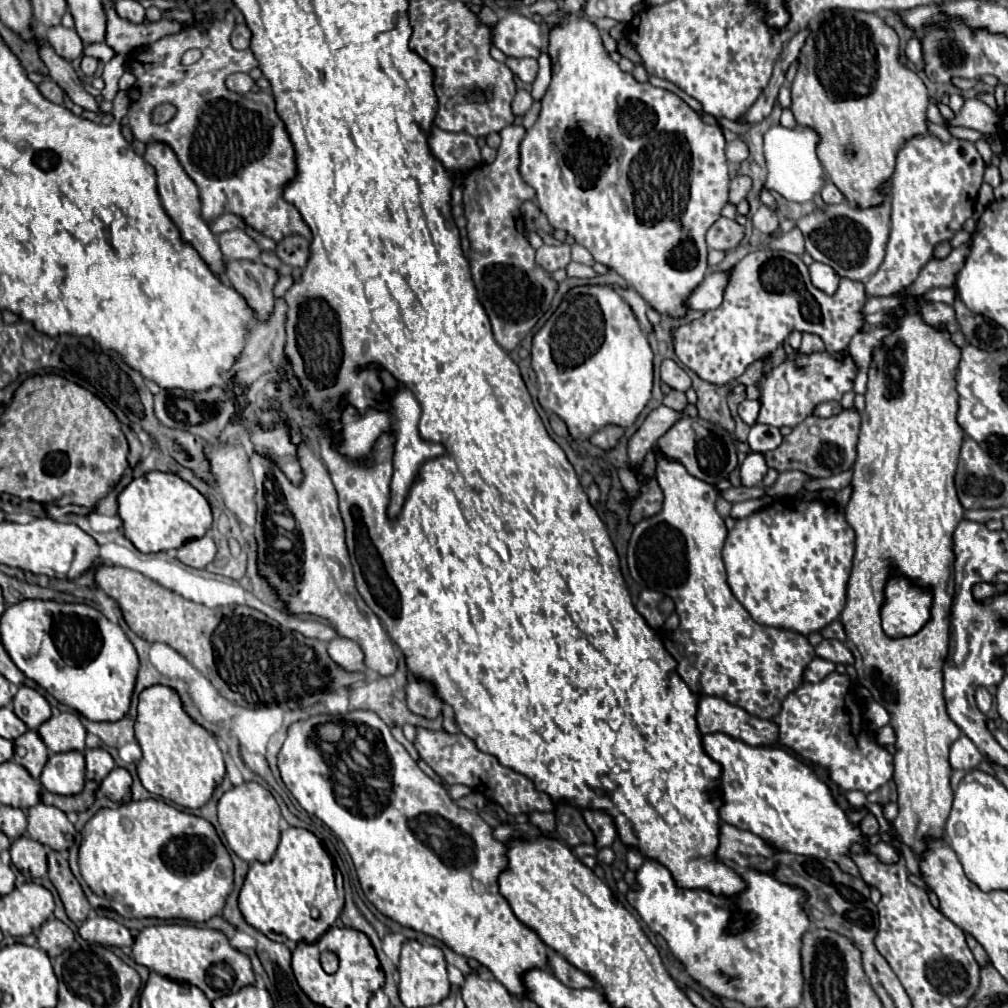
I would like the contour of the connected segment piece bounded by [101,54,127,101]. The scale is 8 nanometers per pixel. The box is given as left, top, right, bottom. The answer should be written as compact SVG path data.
M115 56L113 60L105 62L105 68L103 68L103 80L105 80L105 88L101 92L101 96L106 101L113 100L115 94L117 94L117 82L119 78L123 76L123 72L127 70L127 60L123 56Z

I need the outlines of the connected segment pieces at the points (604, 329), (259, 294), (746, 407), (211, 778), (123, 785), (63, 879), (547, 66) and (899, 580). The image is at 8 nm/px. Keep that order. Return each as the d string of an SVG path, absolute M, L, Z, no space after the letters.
M585 284L571 288L559 308L533 336L531 360L539 382L541 406L565 420L569 434L575 440L589 440L607 424L617 424L623 428L631 426L651 398L653 352L647 334L639 328L631 306L611 286Z
M225 260L225 280L245 296L259 320L273 310L273 286L279 280L277 270L255 260Z
M743 400L739 404L739 416L745 424L753 426L757 420L757 414L759 414L759 402L757 400Z
M155 684L139 694L135 738L143 746L143 756L137 762L139 780L155 796L185 808L199 808L225 776L223 752L217 740L183 710L179 694L169 686Z
M125 768L111 770L101 782L101 792L113 802L121 802L121 798L129 792L129 788L131 788L131 774Z
M49 850L47 860L49 860L49 880L57 888L59 896L61 896L61 902L67 910L67 916L75 924L81 924L83 920L87 920L87 916L91 912L91 906L89 906L77 878L69 870L67 852Z
M543 52L539 56L539 74L537 74L537 78L533 82L533 90L531 90L531 94L533 94L535 100L543 98L549 82L551 82L551 60L549 60L547 52Z
M891 572L883 590L881 626L889 638L917 634L931 620L933 592L899 572Z

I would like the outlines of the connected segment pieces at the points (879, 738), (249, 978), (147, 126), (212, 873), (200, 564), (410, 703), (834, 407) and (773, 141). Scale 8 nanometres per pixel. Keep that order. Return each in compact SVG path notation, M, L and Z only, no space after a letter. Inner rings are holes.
M886 725L876 732L876 741L880 745L893 745L895 743L895 740L895 732L890 725Z
M159 924L141 930L133 944L133 960L155 970L171 980L189 982L205 992L209 1000L225 994L235 994L243 986L255 984L255 974L249 958L235 950L223 932L211 928L197 928L187 924Z
M227 12L227 16L225 16L223 20L215 20L215 22L209 26L209 30L207 30L205 34L201 32L203 26L205 26L205 22L201 22L201 26L187 28L187 30L175 34L175 36L165 36L165 38L161 38L159 42L155 42L155 44L151 44L151 46L143 46L143 48L135 50L135 58L129 60L129 70L137 76L137 84L135 84L133 88L129 88L129 98L131 98L131 106L129 106L129 126L131 126L131 130L133 130L133 136L135 136L137 140L145 142L145 144L147 144L149 140L159 140L159 142L165 142L165 144L169 144L169 146L173 148L173 152L177 154L181 166L185 168L185 172L189 174L189 178L191 178L191 180L197 184L197 188L199 188L199 196L201 196L201 204L203 204L201 216L203 216L203 220L205 220L207 224L211 224L211 222L213 222L215 218L219 218L221 214L233 212L233 214L239 214L239 216L241 216L251 228L255 228L259 234L263 234L263 236L267 236L267 238L273 238L275 242L283 240L285 236L311 238L311 230L309 230L309 226L305 224L305 220L303 220L303 216L299 214L299 210L297 210L293 204L289 204L289 202L283 200L283 188L295 178L295 174L297 174L297 162L295 162L295 148L293 148L293 142L291 142L291 138L289 138L289 132L287 132L283 120L279 118L279 114L275 112L275 102L273 102L273 100L267 100L267 104L265 104L265 100L253 102L249 96L245 96L245 94L235 94L235 92L229 92L229 90L225 88L225 76L231 74L231 66L255 66L255 64L257 64L257 60L255 60L255 56L253 56L251 50L235 50L235 48L231 46L231 42L229 42L231 30L235 28L235 16L233 16L233 12ZM189 48L199 48L199 50L203 52L203 56L201 56L201 60L197 60L195 64L183 66L183 64L181 64L181 56L183 56L185 50L189 50ZM163 102L171 102L173 106L177 106L177 114L175 114L175 118L169 120L167 124L153 124L153 122L151 122L151 110L153 110L155 106L163 104Z
M133 800L115 810L101 808L81 834L81 876L95 894L111 900L119 916L207 922L221 914L233 890L233 862L215 828L163 800Z
M211 536L189 540L177 550L177 560L191 568L205 568L215 558L215 544Z
M409 678L407 682L407 708L413 714L419 714L423 718L437 718L441 714L443 702L433 694L433 688L427 682L419 682L415 678Z
M825 402L821 404L817 410L815 410L815 416L823 416L823 418L829 418L833 414L839 414L841 412L841 404L839 402Z
M773 126L765 134L765 160L767 160L767 184L765 188L777 190L783 198L793 200L793 202L809 202L813 196L821 190L825 170L815 154L815 146L819 142L819 136L811 128L801 128L797 126L795 130L783 128L783 126Z

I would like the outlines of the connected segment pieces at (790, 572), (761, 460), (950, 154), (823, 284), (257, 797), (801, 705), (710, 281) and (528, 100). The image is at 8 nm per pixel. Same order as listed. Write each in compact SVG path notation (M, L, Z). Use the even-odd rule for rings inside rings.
M783 498L743 520L737 520L735 528L727 536L723 562L727 568L729 588L753 620L765 626L785 628L809 636L839 618L845 606L845 588L851 572L853 550L855 534L841 508L823 500L805 502L799 498Z
M759 452L747 454L745 462L741 464L741 482L743 486L761 486L761 480L767 472L765 456Z
M933 134L915 136L909 140L897 154L897 168L893 174L893 190L891 190L891 232L885 250L883 266L867 280L865 290L869 296L893 296L903 288L911 286L919 274L919 270L933 258L933 248L955 236L961 230L963 222L971 218L973 206L977 200L979 186L983 184L983 170L985 162L979 156L977 148L967 140L953 138L949 144L943 144Z
M813 262L813 264L809 266L809 272L811 272L813 284L815 284L819 290L823 290L823 292L827 292L827 294L833 294L833 292L837 290L841 278L839 278L839 274L835 274L835 270L831 270L831 266L827 266L827 264L823 264L823 262Z
M243 782L227 790L217 802L217 816L229 848L245 862L269 862L279 846L279 804L273 794L257 782Z
M833 672L819 684L803 682L801 688L793 690L783 700L783 710L773 722L779 726L781 746L791 748L803 760L827 768L831 780L843 790L863 790L869 794L891 780L893 756L859 728L859 706L847 676Z
M731 270L709 272L705 276L705 280L689 296L687 306L691 310L703 310L703 312L721 306L721 302L723 302L723 290L727 286L727 274L731 274Z
M517 90L515 98L513 98L513 104L511 104L511 110L513 110L515 116L523 116L531 108L531 104L533 104L531 94L525 92L525 90Z

